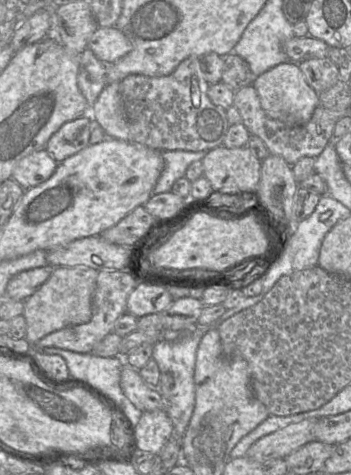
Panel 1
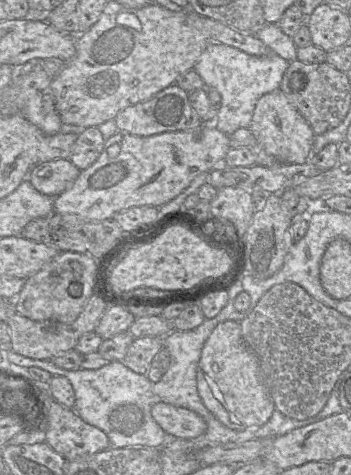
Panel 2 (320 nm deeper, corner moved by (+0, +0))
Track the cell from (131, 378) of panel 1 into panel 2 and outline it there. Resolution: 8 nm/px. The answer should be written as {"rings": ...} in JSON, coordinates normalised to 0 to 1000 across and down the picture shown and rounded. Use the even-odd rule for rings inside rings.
{"rings":[[[479,848],[439,851],[430,874],[479,922],[561,922],[590,903],[584,884],[567,872]]]}

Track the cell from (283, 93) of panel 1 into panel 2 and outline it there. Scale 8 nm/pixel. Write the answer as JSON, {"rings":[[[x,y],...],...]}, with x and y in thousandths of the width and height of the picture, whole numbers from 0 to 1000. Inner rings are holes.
{"rings":[[[798,185],[752,198],[732,213],[709,272],[732,303],[789,341],[863,345],[883,335],[883,316],[895,301],[897,282],[880,259],[826,217]]]}

